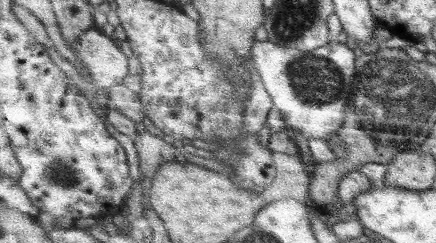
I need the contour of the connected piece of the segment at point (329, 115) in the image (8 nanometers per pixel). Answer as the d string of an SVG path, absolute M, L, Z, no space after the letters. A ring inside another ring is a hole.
M261 36L255 41L253 47L253 61L273 99L274 106L284 115L287 127L299 130L308 141L312 138L329 141L332 136L339 135L347 120L347 109L353 96L355 81L360 79L360 73L358 73L360 57L356 56L354 49L350 49L347 44L334 42L319 50L304 51L300 48L281 46Z

